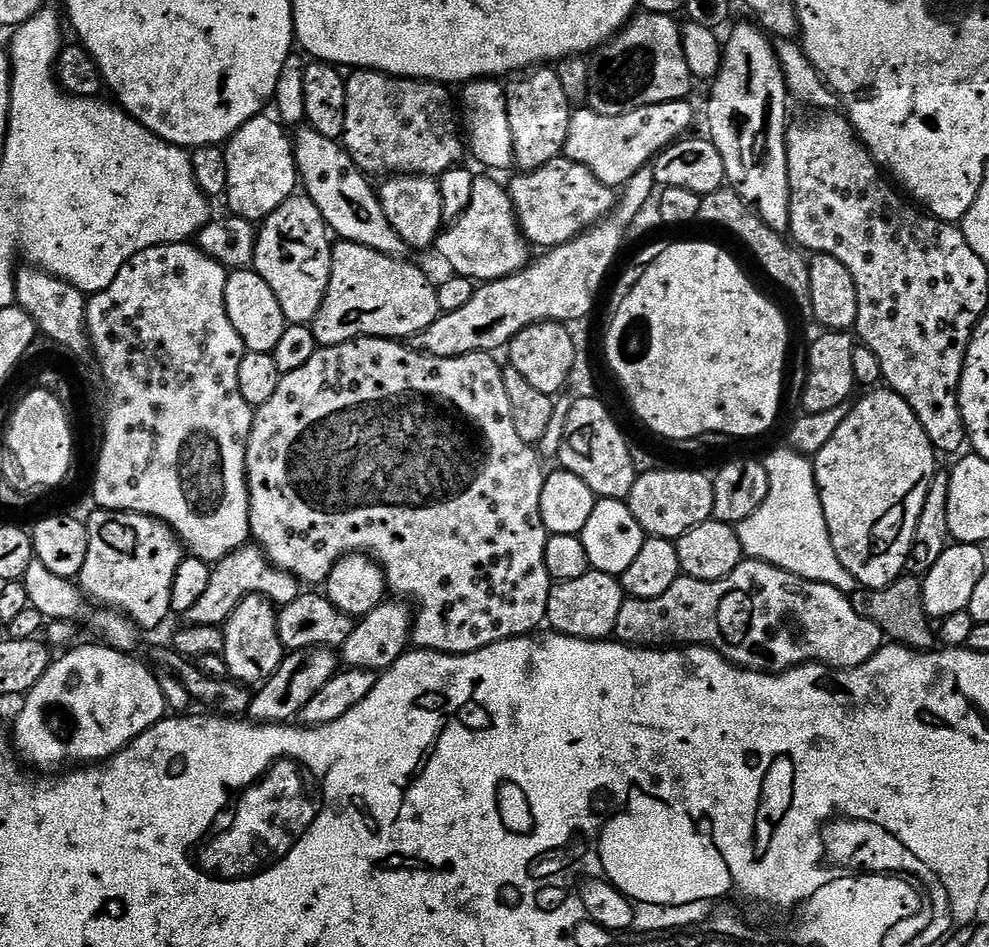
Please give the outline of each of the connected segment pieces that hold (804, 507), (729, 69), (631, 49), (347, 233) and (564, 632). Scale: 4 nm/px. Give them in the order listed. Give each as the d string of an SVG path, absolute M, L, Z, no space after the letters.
M781 446L777 452L763 457L762 463L768 475L766 502L762 502L762 506L758 506L750 518L735 525L745 557L765 560L767 564L778 566L790 574L834 586L845 594L857 591L855 578L848 573L846 566L842 566L832 545L813 461L793 448Z
M755 23L740 24L728 40L723 41L724 60L720 72L711 81L712 93L708 96L708 132L711 142L718 146L722 154L724 179L727 187L733 188L756 211L758 218L770 226L770 230L781 234L788 232L790 226L790 182L788 181L788 91L790 85L780 69L780 59L776 57L773 41Z
M641 11L607 44L587 57L590 70L587 107L603 116L626 114L642 106L685 99L694 85L686 54L682 54L682 28L670 16Z
M301 127L297 132L300 133L294 136L294 151L298 180L314 206L322 210L322 218L329 229L340 240L349 240L387 256L403 257L406 246L402 238L398 238L394 226L390 226L373 181L352 161L348 149L330 138L322 138L322 134L310 127Z
M589 570L582 578L553 583L548 599L547 627L561 636L573 636L579 640L607 641L616 631L618 610L626 599L624 585L617 577Z

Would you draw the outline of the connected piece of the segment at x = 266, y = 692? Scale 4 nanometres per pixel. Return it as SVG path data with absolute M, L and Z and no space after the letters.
M307 648L288 652L275 674L267 682L259 685L248 707L247 715L257 724L287 724L295 721L300 715L302 706L306 706L306 702L310 702L310 698L314 698L314 694L318 694L318 690L322 690L322 686L326 686L326 682L330 682L330 678L336 675L338 671L336 660L338 664L337 653L331 648Z

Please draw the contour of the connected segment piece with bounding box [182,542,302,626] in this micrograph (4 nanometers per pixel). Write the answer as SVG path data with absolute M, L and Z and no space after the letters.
M249 542L226 558L215 561L206 594L202 594L202 598L198 598L198 602L190 606L190 610L182 613L182 616L188 622L211 622L220 626L247 596L264 596L273 604L283 606L294 602L294 598L298 598L301 591L302 585L296 577L274 567L261 548Z

